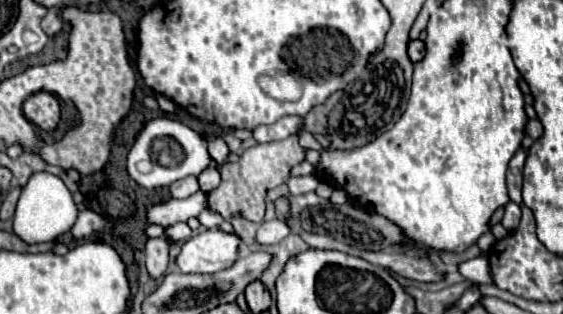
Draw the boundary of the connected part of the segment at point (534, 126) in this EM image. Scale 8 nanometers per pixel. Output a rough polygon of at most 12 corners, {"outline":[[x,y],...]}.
{"outline":[[525,89],[529,137],[539,139],[543,125],[533,109],[533,95]]}

